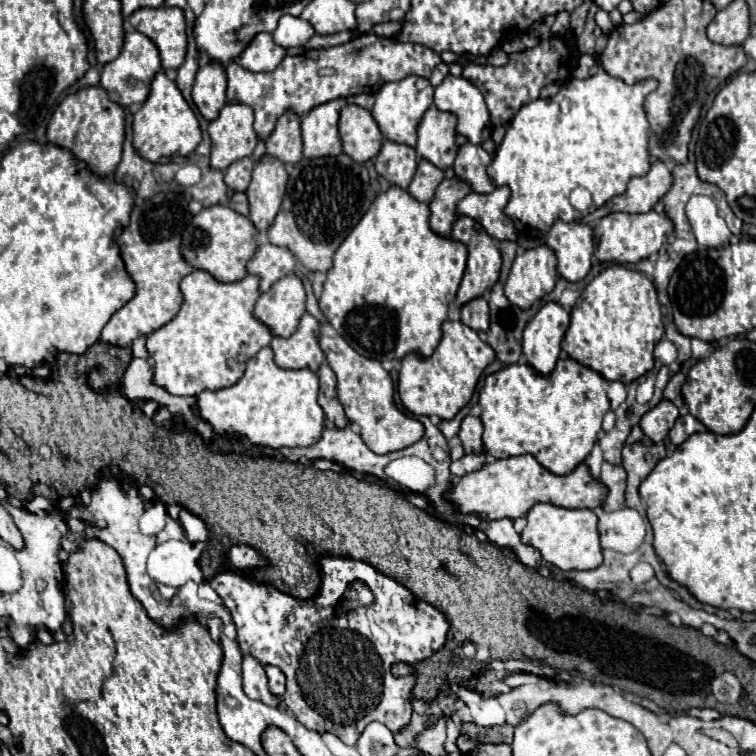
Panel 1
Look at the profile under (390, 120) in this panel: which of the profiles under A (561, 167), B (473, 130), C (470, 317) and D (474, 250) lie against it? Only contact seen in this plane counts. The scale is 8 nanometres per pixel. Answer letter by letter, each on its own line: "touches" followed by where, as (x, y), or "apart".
A: apart
B: touches (433, 95)
C: apart
D: apart

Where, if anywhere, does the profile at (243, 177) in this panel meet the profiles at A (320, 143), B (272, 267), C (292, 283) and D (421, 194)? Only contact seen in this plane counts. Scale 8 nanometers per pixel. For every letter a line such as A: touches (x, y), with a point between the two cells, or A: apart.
A: apart
B: apart
C: apart
D: apart

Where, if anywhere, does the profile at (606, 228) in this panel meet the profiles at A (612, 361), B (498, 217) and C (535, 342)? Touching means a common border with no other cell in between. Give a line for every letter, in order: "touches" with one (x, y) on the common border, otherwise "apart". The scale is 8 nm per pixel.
A: touches (619, 263)
B: apart
C: apart

